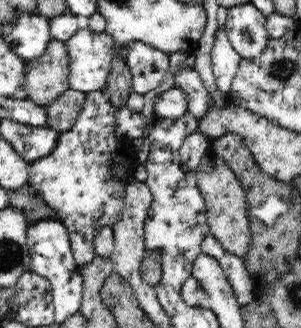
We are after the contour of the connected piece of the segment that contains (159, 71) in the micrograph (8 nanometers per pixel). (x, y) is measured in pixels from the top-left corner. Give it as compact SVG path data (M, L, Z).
M140 41L128 43L126 48L125 62L133 76L134 92L144 95L156 89L166 77L169 55Z

